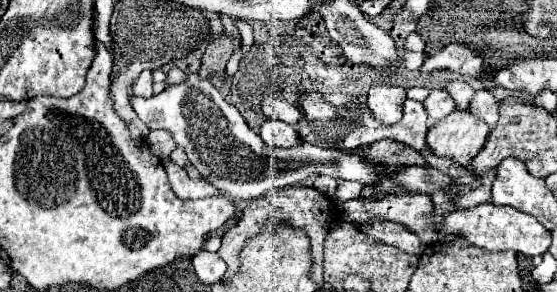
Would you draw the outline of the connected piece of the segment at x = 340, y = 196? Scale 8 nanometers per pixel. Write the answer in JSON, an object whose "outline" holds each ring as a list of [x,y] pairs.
{"outline":[[[339,181],[339,187],[337,187],[333,199],[337,203],[345,203],[349,199],[357,199],[361,195],[361,189],[363,189],[363,185],[359,185],[355,181]]]}

